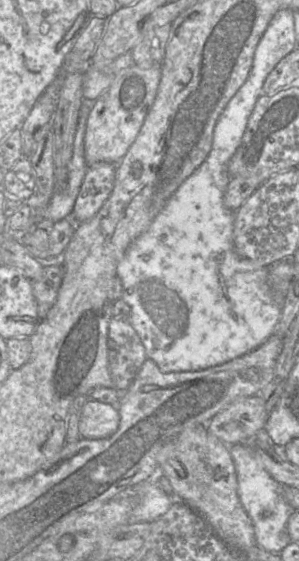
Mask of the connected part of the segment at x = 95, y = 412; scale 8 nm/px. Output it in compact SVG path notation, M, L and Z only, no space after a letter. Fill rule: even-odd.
M88 399L82 408L79 432L86 439L103 439L113 435L119 423L117 406Z

